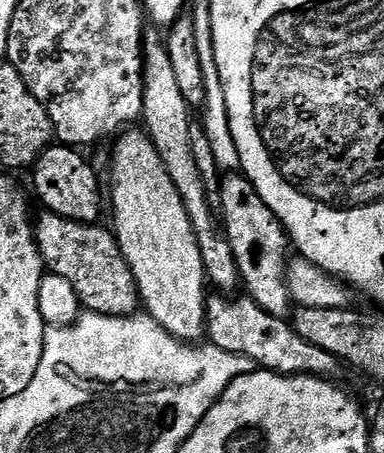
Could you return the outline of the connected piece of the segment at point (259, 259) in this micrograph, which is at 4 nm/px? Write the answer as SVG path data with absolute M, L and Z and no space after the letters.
M232 175L227 179L221 180L220 183L218 209L222 214L224 234L228 236L234 259L238 263L243 288L248 288L247 296L263 311L272 316L285 318L292 305L287 283L287 264L290 259L288 233L284 230L278 215L274 215L274 211L266 207L262 195L258 195L258 191L247 177Z

